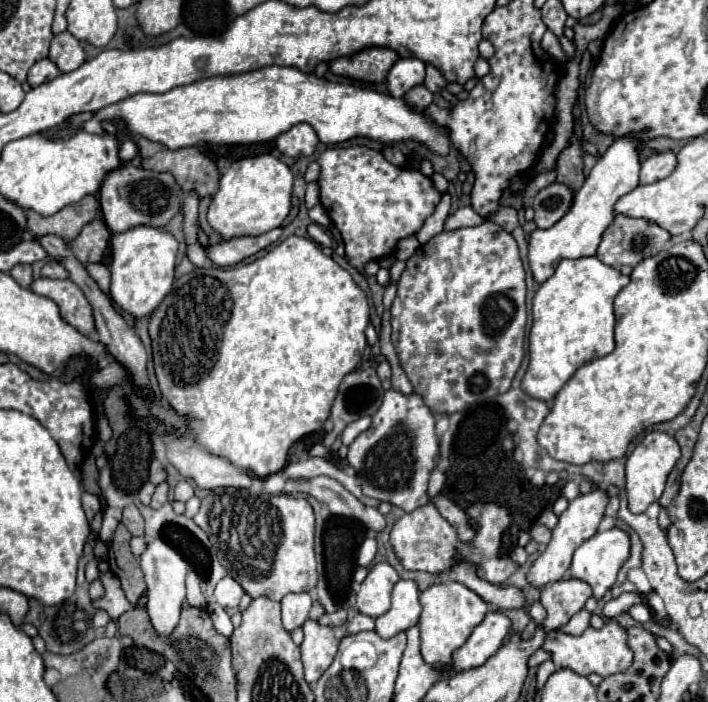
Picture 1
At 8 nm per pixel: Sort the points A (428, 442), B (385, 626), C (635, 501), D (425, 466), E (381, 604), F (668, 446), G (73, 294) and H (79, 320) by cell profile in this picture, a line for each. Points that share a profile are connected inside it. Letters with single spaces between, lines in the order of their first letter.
A D
B
C F
E
G H

